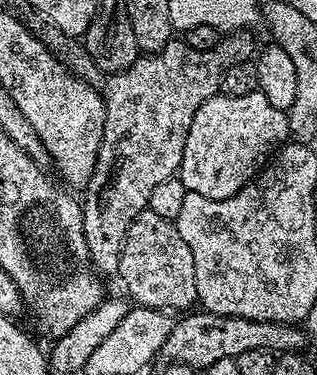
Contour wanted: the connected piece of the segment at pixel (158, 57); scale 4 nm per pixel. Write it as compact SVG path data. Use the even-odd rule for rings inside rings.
M227 34L225 37L219 38L215 47L203 51L192 49L185 41L171 41L168 45L164 45L164 49L139 54L132 66L123 71L113 72L105 80L104 137L100 141L99 164L94 168L94 177L88 187L90 196L84 199L82 216L86 254L89 262L99 272L117 272L118 258L122 252L122 243L126 239L126 231L134 224L134 219L138 214L147 210L147 197L152 193L154 184L168 181L177 176L178 169L182 165L184 141L188 141L188 129L192 129L192 117L196 117L196 109L200 109L200 105L211 99L213 95L219 94L224 73L228 69L232 69L232 65L251 62L256 46L254 47L253 41L246 35L249 34ZM126 190L142 191L142 195L134 195L130 199Z

